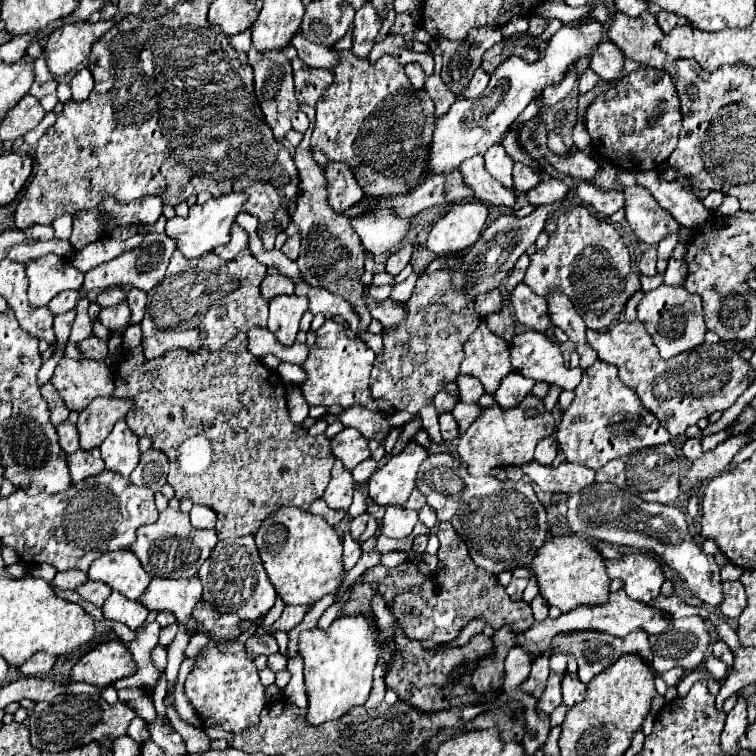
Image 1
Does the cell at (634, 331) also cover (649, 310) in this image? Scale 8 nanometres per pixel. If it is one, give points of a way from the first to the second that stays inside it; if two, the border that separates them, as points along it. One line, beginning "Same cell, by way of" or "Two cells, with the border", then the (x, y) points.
Two cells, with the border (638, 318), (643, 322), (647, 333), (653, 338), (659, 350), (659, 355), (663, 359), (670, 359), (679, 353), (690, 351), (705, 342)

